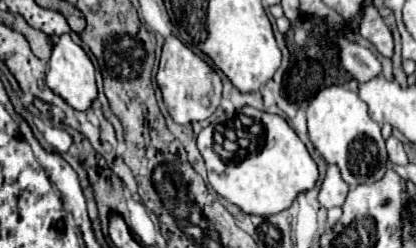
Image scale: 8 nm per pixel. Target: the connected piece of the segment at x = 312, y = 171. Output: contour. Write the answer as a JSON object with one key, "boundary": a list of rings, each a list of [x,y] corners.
{"boundary":[[[243,106],[233,116],[223,114],[205,126],[197,136],[197,148],[205,158],[213,190],[247,214],[271,216],[289,208],[299,192],[315,186],[319,176],[295,130],[281,116],[251,106]]]}

